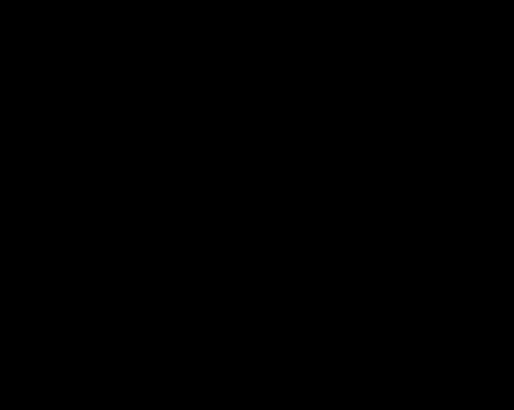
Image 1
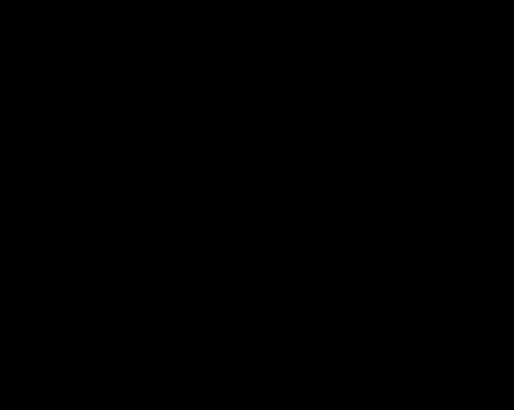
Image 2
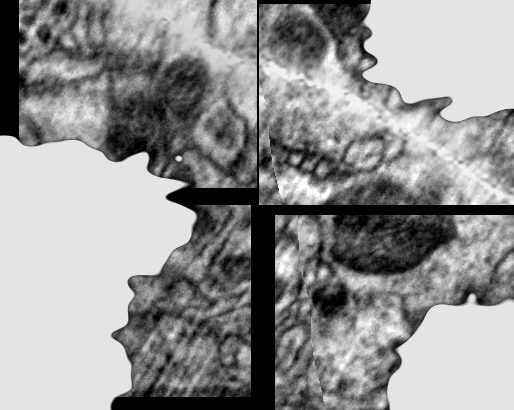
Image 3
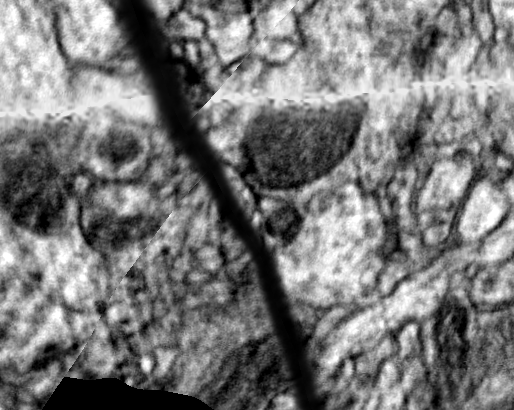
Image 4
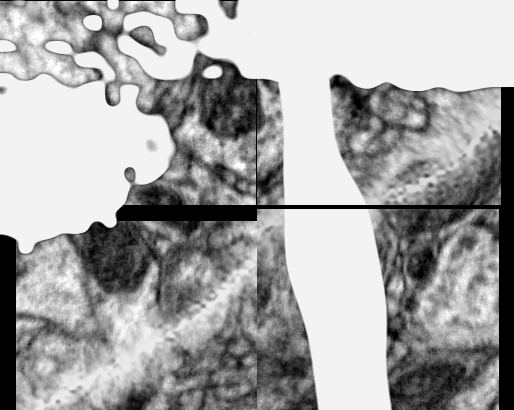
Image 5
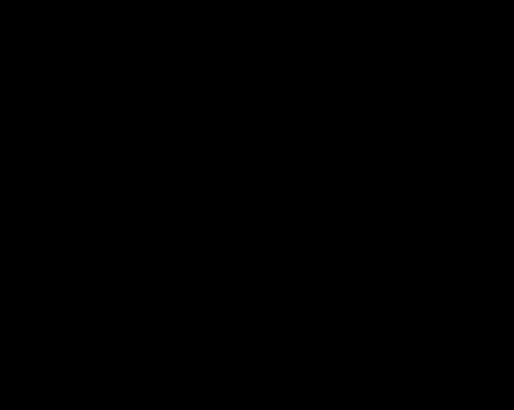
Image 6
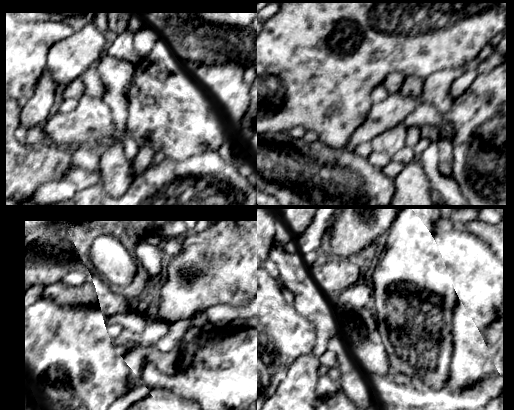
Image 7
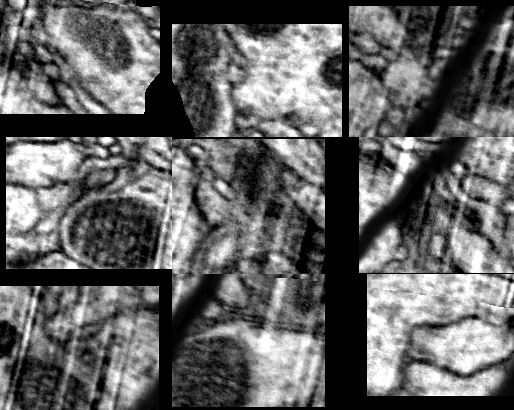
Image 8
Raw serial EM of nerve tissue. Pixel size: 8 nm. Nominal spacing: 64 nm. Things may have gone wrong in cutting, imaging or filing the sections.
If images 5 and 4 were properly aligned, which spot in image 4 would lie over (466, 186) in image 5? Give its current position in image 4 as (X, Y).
(321, 136)

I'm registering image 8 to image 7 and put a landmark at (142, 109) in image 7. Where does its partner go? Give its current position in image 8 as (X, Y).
(139, 329)

